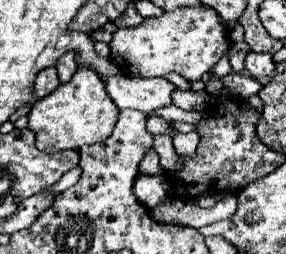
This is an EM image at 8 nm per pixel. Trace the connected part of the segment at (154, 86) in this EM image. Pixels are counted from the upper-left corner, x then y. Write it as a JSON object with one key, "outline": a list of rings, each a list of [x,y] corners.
{"outline":[[[118,73],[118,75],[112,75],[112,77],[104,79],[104,85],[106,85],[106,91],[108,91],[110,99],[114,101],[114,105],[118,109],[138,109],[142,113],[150,113],[154,109],[172,105],[170,95],[172,95],[174,85],[170,81],[166,81],[164,77],[144,79],[144,77],[136,77],[132,73]]]}

